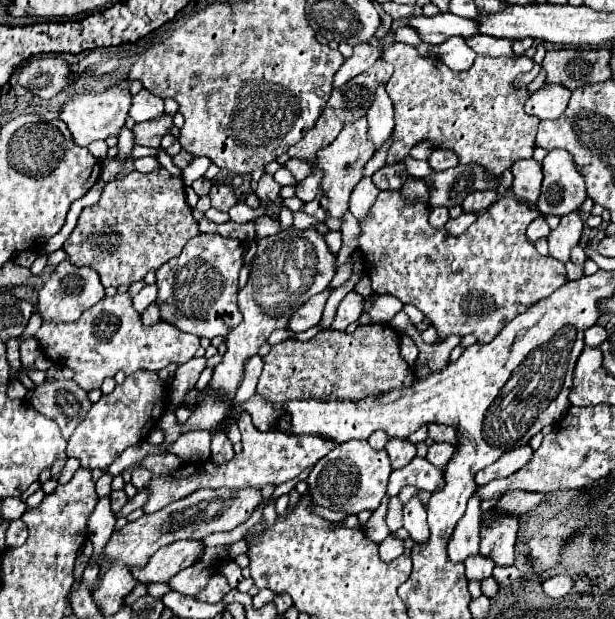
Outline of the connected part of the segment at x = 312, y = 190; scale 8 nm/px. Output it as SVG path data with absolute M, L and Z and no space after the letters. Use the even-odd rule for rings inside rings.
M315 165L311 169L313 169L311 177L303 179L301 183L297 183L297 195L303 201L313 201L315 195L317 195L317 191L319 191L319 185L323 181L323 171L321 169L315 169Z

